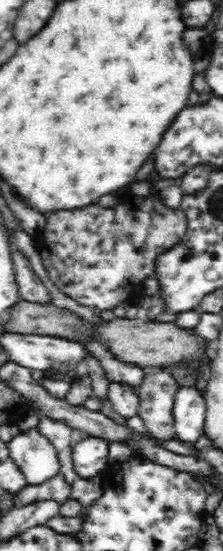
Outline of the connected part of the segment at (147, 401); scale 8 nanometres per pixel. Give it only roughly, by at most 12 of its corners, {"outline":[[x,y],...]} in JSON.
{"outline":[[161,369],[145,374],[139,416],[152,438],[176,440],[173,395],[179,386]]}

